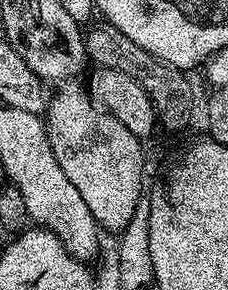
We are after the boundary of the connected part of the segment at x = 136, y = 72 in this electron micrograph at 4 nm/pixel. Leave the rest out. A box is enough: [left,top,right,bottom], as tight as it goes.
[87,24,194,130]

